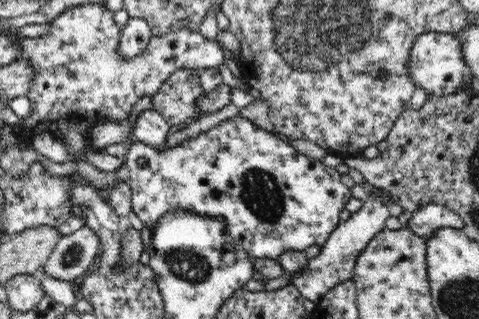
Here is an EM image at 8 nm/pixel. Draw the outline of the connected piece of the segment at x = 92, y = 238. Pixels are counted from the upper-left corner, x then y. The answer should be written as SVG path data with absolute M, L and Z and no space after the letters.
M83 226L70 235L61 236L41 270L50 277L78 281L86 275L88 267L97 262L101 253L100 238L94 230Z

